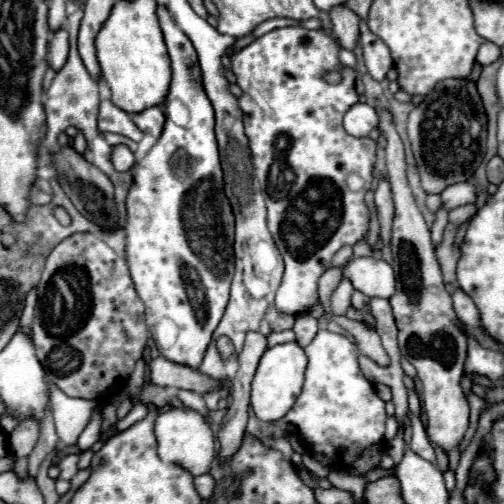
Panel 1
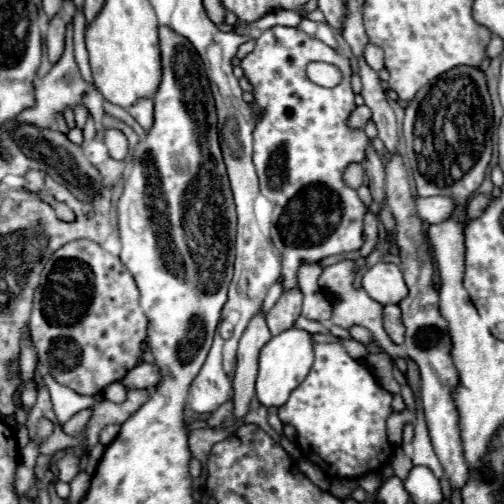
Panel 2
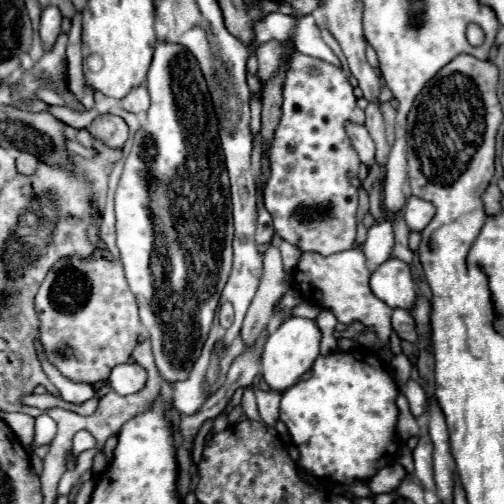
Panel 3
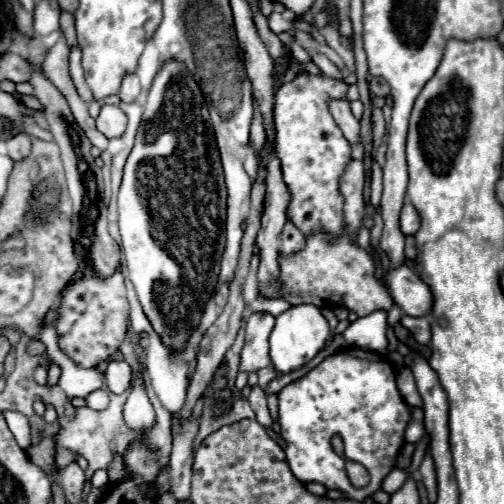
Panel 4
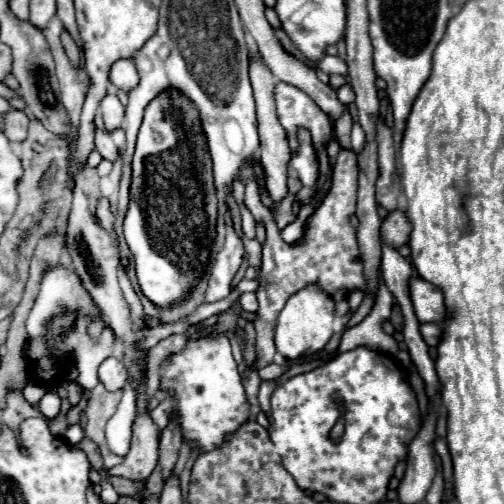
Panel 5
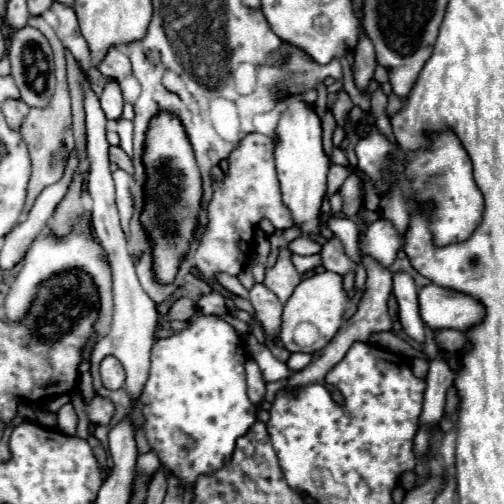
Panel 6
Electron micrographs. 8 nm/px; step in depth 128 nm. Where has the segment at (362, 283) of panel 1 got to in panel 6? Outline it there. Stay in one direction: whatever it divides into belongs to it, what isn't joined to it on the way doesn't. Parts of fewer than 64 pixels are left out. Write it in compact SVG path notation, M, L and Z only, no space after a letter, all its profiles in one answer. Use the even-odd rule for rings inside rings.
M428 284L420 290L418 294L420 298L420 316L422 320L432 328L432 330L444 330L444 328L452 328L452 330L460 330L466 332L470 328L474 328L476 324L480 324L484 320L484 304L464 292L456 292L444 286L436 286L436 284Z

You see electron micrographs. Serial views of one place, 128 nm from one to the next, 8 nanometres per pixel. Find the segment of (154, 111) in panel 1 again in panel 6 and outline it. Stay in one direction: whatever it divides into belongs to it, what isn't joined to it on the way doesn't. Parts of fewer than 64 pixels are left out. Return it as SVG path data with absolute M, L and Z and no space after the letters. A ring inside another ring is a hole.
M112 46L104 60L98 64L98 70L106 76L106 78L112 78L112 80L122 80L126 74L130 74L132 66L130 66L130 60L128 60L128 54L118 48L118 46Z

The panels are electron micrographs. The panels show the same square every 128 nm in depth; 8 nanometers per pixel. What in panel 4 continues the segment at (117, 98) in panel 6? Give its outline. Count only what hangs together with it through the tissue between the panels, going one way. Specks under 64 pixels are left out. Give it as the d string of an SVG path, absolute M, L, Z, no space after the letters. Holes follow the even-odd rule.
M104 104L96 118L96 126L106 138L118 138L126 130L126 114L114 104Z

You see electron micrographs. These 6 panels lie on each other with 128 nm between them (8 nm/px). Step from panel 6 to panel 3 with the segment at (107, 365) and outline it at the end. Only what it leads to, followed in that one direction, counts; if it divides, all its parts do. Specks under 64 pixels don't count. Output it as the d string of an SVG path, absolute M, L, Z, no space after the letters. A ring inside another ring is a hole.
M134 362L118 364L116 368L112 368L108 384L112 386L114 392L118 392L122 396L134 394L146 384L146 370Z

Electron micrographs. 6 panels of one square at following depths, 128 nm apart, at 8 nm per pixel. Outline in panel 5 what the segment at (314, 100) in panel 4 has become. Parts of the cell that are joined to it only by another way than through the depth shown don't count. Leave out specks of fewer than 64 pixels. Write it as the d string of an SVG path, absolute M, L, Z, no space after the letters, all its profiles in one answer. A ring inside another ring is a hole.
M278 82L274 92L276 92L276 106L278 106L278 120L288 132L292 150L296 148L298 128L308 128L312 132L316 152L322 148L324 142L332 140L328 116L316 106L316 102L308 94L284 82Z

